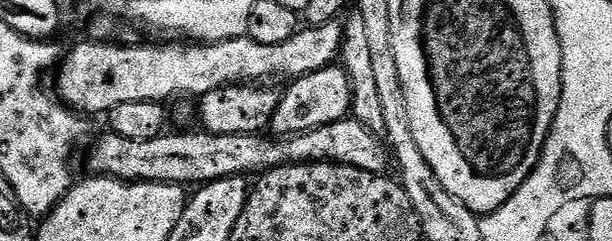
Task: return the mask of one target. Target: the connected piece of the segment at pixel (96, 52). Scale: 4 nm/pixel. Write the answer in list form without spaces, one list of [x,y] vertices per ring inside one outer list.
[[[338,20],[324,25],[312,25],[300,28],[285,43],[266,45],[252,41],[250,37],[238,37],[228,41],[214,43],[187,43],[191,45],[119,45],[110,41],[86,39],[71,49],[71,54],[62,58],[58,66],[59,93],[58,100],[68,109],[80,115],[91,113],[110,114],[112,109],[121,107],[121,103],[141,103],[142,101],[170,102],[170,97],[179,99],[201,99],[209,91],[223,89],[227,85],[244,83],[267,83],[270,77],[287,77],[294,79],[304,77],[306,73],[321,71],[340,56],[343,48],[343,27]]]

